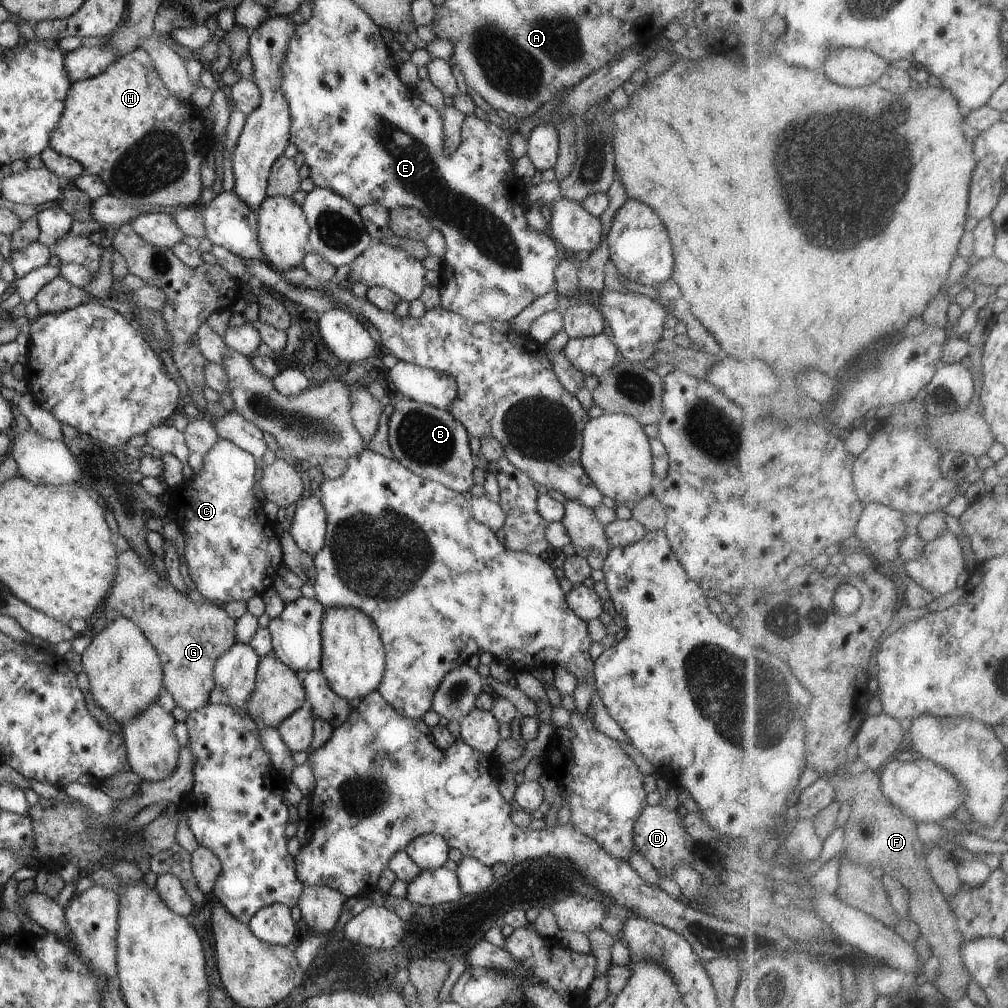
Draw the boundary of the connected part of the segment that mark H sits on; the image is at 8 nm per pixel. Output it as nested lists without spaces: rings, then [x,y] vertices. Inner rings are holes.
[[[136,48],[132,52],[116,58],[116,60],[112,61],[110,66],[107,66],[107,69],[99,73],[98,76],[72,82],[64,99],[64,108],[62,114],[59,116],[59,122],[56,123],[55,127],[51,130],[49,147],[62,156],[78,161],[84,167],[85,174],[97,176],[105,184],[108,194],[118,197],[128,206],[148,206],[160,209],[198,206],[201,199],[201,192],[203,191],[200,167],[202,166],[204,156],[214,147],[212,139],[209,138],[210,126],[208,125],[205,114],[197,112],[192,104],[183,103],[166,88],[166,85],[160,80],[158,71],[152,64],[150,54],[151,52],[146,49]]]

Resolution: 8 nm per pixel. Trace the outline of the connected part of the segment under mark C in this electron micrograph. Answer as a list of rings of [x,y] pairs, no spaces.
[[[220,439],[213,447],[210,452],[207,452],[203,456],[203,467],[202,470],[192,478],[191,480],[184,480],[181,484],[172,490],[171,502],[168,504],[170,512],[175,515],[176,523],[180,526],[180,530],[183,532],[185,537],[185,559],[186,566],[189,566],[188,572],[190,574],[190,579],[192,587],[198,589],[198,592],[204,596],[208,601],[216,602],[225,606],[228,602],[234,600],[246,600],[253,596],[261,596],[261,594],[268,590],[271,586],[274,586],[274,581],[276,580],[278,574],[278,569],[283,563],[282,547],[280,545],[279,536],[275,532],[274,525],[272,521],[266,517],[264,513],[263,504],[264,501],[256,497],[256,490],[254,489],[254,484],[256,484],[256,474],[259,473],[260,466],[256,463],[255,456],[252,456],[249,452],[242,450],[237,444],[230,442],[226,439]]]

